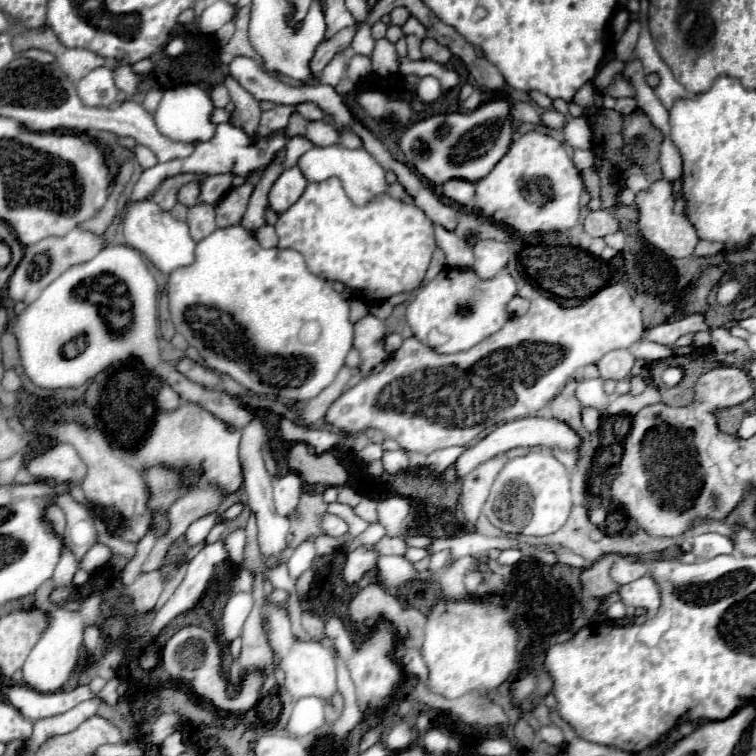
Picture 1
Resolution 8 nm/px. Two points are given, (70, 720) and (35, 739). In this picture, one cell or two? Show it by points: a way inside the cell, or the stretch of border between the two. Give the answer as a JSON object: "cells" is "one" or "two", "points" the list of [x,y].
{"cells":"one","points":[[40,729]]}

